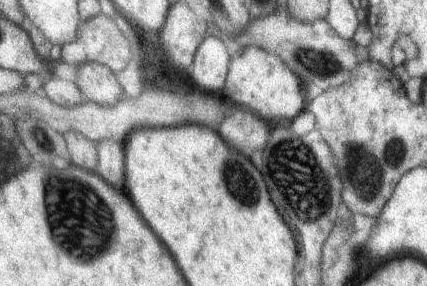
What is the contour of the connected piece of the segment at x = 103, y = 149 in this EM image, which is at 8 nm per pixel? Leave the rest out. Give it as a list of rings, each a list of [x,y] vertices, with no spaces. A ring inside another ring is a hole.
[[[104,140],[98,144],[100,148],[100,162],[98,162],[98,174],[108,180],[108,184],[126,190],[126,152],[124,144],[116,140]]]

